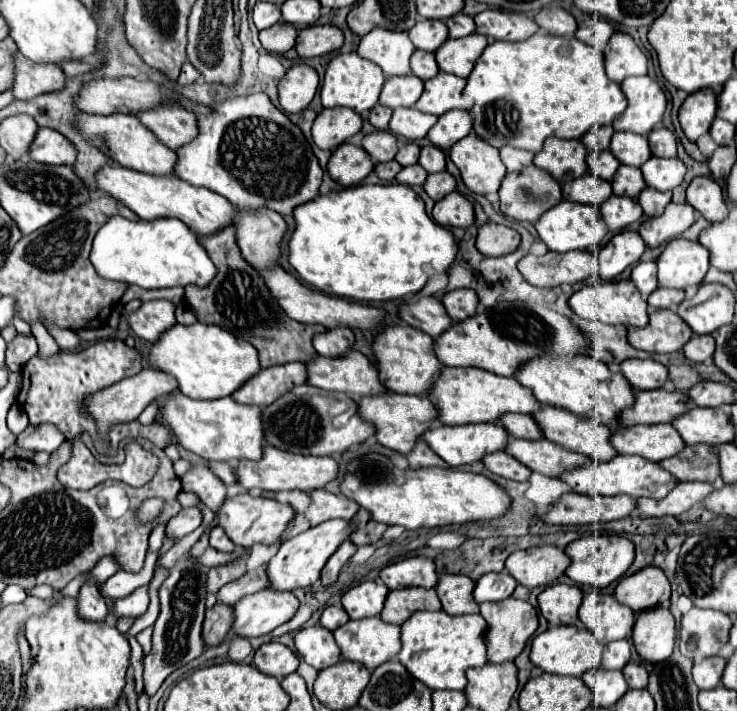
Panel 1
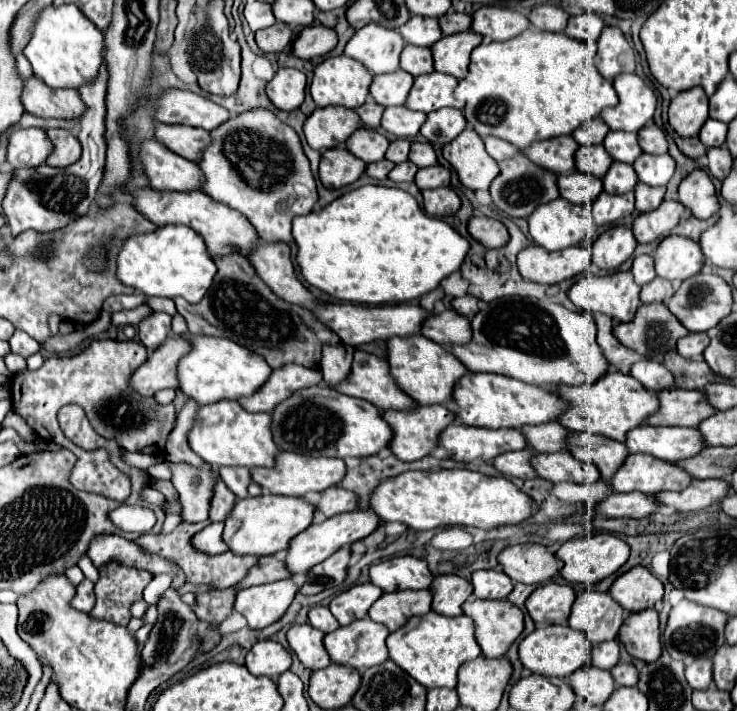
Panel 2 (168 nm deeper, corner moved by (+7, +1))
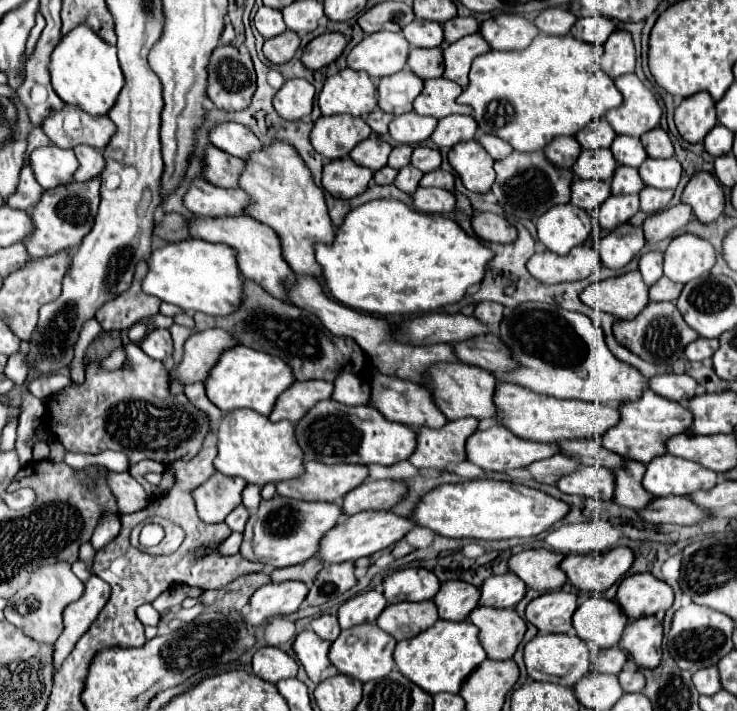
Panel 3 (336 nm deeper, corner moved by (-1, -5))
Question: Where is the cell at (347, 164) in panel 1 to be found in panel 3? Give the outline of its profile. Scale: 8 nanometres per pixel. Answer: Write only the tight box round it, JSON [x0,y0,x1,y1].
[323,159,373,199]

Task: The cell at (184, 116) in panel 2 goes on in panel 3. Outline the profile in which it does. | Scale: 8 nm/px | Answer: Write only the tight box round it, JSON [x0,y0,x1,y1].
[209,121,261,159]

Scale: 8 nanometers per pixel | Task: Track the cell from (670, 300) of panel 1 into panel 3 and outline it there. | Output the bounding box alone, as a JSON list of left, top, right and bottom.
[649,277,681,301]

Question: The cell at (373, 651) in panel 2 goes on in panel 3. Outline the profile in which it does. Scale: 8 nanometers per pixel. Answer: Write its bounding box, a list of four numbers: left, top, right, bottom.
[329,623,397,683]

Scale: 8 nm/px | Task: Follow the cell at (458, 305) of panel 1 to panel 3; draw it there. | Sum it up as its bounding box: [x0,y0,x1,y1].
[475,301,503,323]

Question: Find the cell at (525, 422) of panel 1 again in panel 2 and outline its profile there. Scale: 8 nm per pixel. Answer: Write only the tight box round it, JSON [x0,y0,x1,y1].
[521,421,569,453]

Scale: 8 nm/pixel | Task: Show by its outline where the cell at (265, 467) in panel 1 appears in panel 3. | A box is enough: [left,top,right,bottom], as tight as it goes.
[275,461,367,501]

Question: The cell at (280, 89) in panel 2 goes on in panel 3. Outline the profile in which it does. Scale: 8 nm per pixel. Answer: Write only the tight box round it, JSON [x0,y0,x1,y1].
[273,79,315,121]

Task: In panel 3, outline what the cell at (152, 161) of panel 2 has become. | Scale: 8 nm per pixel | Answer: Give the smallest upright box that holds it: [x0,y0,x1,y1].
[183,177,249,217]

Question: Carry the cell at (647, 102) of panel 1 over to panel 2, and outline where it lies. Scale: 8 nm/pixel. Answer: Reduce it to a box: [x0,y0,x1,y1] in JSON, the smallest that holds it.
[601,73,657,133]

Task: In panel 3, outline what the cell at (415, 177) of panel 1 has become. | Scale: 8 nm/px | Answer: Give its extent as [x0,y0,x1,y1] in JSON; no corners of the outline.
[393,165,423,193]

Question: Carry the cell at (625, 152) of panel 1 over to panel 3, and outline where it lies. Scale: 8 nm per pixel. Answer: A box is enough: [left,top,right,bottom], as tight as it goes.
[611,135,647,167]

